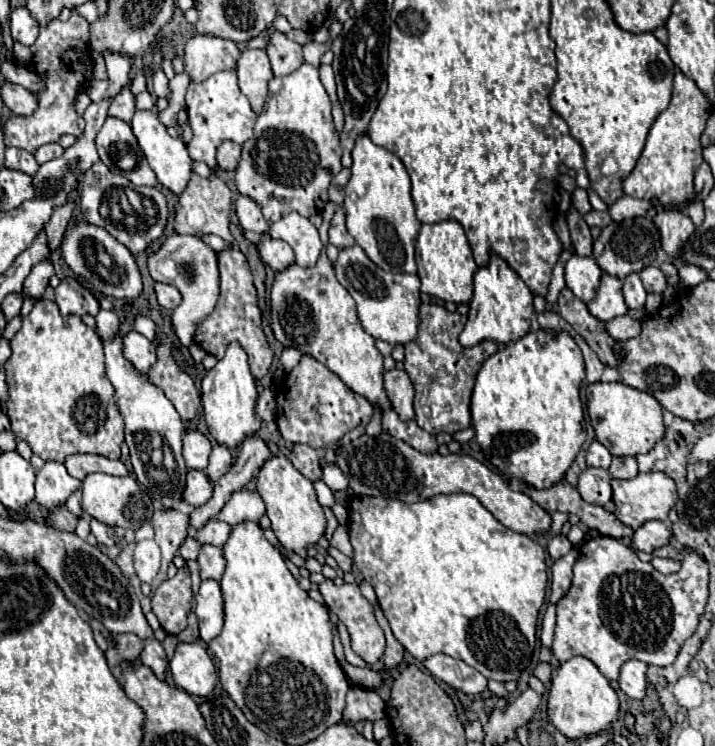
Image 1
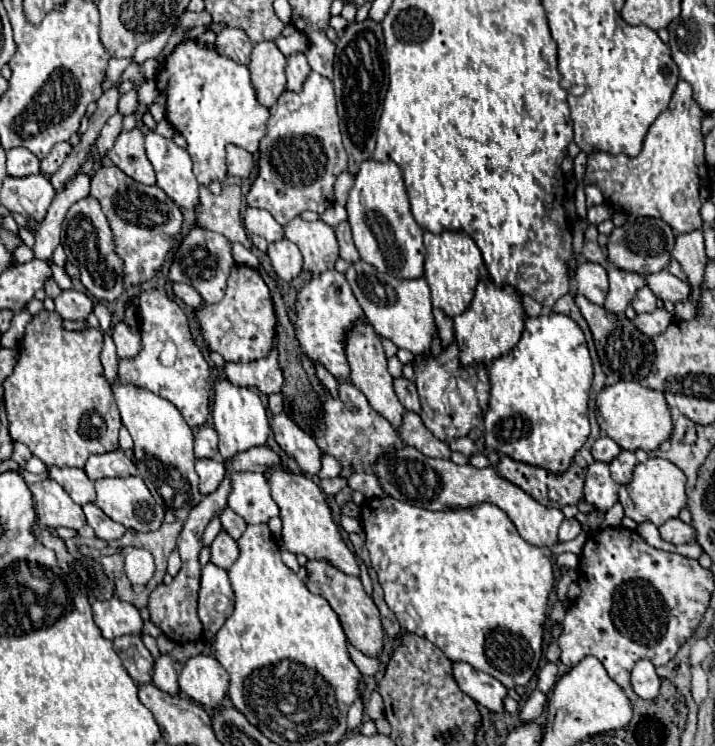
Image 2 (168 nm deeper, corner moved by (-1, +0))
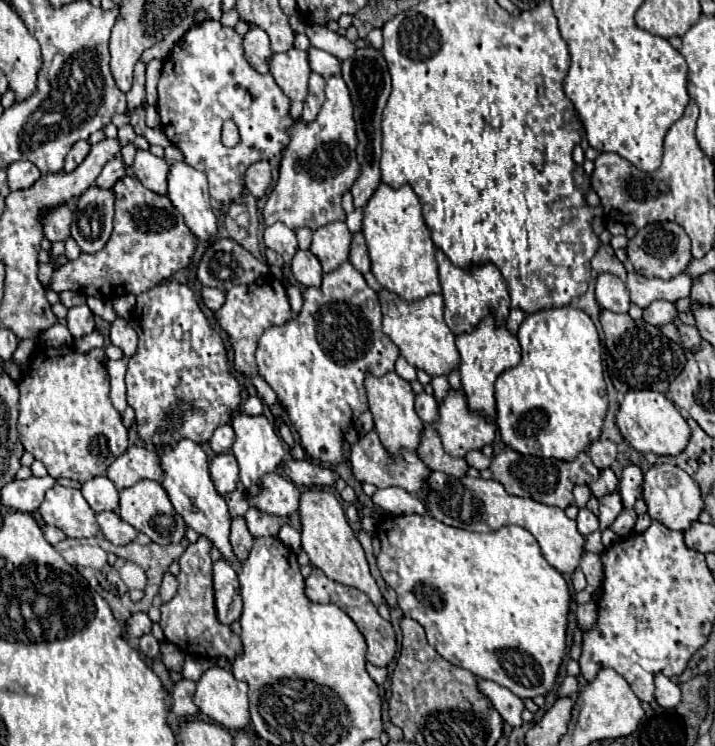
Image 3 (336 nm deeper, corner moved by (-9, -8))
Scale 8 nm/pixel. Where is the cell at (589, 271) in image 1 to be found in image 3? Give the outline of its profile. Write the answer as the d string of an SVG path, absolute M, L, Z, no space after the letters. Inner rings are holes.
M599 274L597 276L595 298L601 308L611 310L611 312L627 312L631 306L629 292L627 292L623 280L619 280L613 274Z

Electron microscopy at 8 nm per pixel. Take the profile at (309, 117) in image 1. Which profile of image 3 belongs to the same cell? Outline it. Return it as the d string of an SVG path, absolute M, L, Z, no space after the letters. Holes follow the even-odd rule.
M329 76L325 82L325 102L313 122L295 120L287 128L289 144L283 150L283 160L279 166L279 180L271 190L265 208L265 224L283 222L291 230L309 226L311 230L325 226L329 222L343 222L345 212L341 208L341 198L357 180L357 160L355 160L355 124L353 124L353 102L349 100L349 90L341 76Z

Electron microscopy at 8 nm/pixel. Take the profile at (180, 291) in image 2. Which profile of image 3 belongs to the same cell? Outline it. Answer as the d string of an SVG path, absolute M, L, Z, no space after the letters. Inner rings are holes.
M203 288L203 292L201 292L201 298L203 298L203 304L209 308L209 310L217 310L217 308L221 308L221 304L225 302L225 294L221 292L221 290L217 290L217 288Z

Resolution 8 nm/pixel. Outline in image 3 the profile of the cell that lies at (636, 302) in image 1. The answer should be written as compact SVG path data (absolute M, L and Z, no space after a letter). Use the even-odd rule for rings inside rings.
M657 300L653 304L649 304L643 312L643 320L651 326L663 326L663 324L669 324L673 322L673 318L677 316L677 310L673 308L671 302L667 300Z

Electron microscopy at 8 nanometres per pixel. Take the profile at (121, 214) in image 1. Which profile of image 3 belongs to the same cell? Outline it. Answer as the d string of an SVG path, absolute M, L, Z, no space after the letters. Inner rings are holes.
M131 176L117 180L117 184L113 186L113 194L115 194L115 220L113 220L113 234L109 238L109 244L105 244L105 248L97 256L81 254L77 260L57 268L53 272L51 282L45 286L47 290L53 290L57 294L63 290L73 290L83 296L93 296L103 300L111 300L115 296L121 296L123 292L137 296L155 288L163 280L171 278L177 270L185 268L191 262L191 256L195 252L195 236L187 228L185 218L175 210L175 206L167 196L147 190L137 178Z

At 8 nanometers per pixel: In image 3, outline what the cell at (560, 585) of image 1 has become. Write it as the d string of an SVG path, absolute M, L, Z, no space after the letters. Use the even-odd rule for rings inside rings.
M597 530L597 532L593 532L593 534L589 534L587 538L585 538L585 548L583 548L583 552L593 552L593 554L601 554L605 550L605 546L601 544L601 532Z

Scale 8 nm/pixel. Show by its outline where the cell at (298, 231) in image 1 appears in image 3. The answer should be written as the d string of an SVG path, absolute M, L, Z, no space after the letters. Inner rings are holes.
M333 222L313 232L311 252L317 256L323 272L327 274L337 270L343 262L349 260L349 244L351 232L347 230L345 222Z

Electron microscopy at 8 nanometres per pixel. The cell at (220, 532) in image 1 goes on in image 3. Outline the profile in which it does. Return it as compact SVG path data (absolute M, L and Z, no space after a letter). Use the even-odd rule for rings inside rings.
M249 508L243 518L245 518L245 524L247 524L247 528L249 528L249 532L251 532L253 538L277 536L277 532L279 532L279 528L281 528L283 524L291 524L291 526L295 526L297 530L301 528L301 524L299 524L299 520L297 520L297 512L295 512L289 520L277 520L275 516L265 516L263 512L257 512L257 508Z

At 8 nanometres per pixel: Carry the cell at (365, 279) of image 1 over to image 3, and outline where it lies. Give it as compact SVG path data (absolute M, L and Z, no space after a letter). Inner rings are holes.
M381 288L377 292L377 300L383 312L383 332L399 346L401 354L413 368L421 368L431 376L449 374L459 366L459 352L455 348L455 336L443 320L443 296L429 294L421 300L407 302L399 294Z

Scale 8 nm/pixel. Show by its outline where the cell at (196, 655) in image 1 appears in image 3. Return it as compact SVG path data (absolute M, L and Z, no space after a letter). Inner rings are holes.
M217 666L205 670L197 682L193 702L201 714L223 728L237 730L249 724L247 684L235 680L229 670Z

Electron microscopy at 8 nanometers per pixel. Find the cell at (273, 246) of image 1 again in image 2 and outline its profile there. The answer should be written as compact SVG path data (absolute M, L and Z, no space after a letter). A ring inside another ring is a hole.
M289 240L273 242L273 244L269 244L267 254L269 254L271 264L281 280L291 282L293 278L297 278L301 274L303 258L301 258L299 248L293 242L289 242Z

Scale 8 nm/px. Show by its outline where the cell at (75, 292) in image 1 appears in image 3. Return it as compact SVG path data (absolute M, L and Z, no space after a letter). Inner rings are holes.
M81 304L81 306L69 308L67 326L69 326L73 338L81 338L85 334L91 334L95 328L95 320L93 320L93 312L89 310L89 306Z

